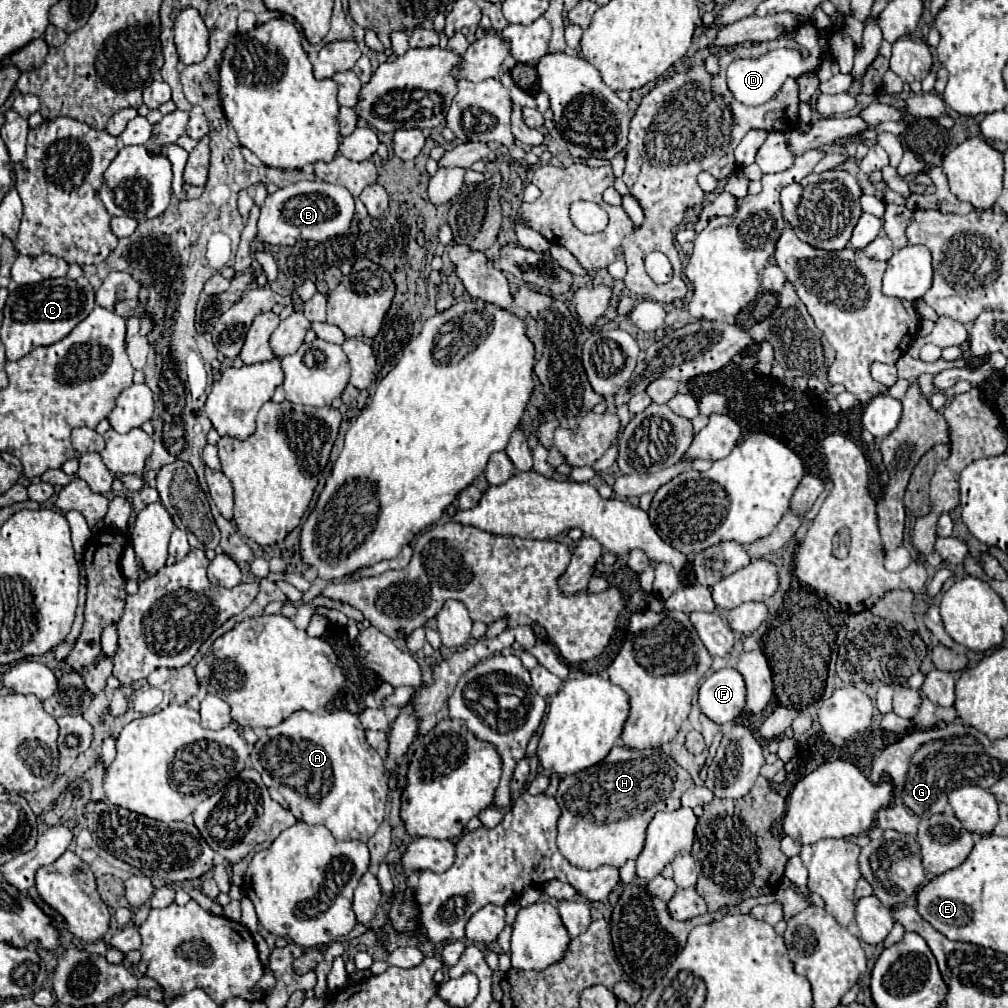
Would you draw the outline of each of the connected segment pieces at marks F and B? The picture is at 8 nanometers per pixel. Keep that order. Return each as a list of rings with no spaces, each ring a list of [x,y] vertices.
[[[722,668],[710,674],[698,692],[698,706],[704,716],[716,724],[734,722],[746,704],[744,678],[734,668]]]
[[[302,180],[278,188],[268,194],[258,218],[258,234],[256,238],[262,244],[272,246],[294,246],[296,242],[314,240],[324,242],[338,234],[344,234],[354,216],[354,196],[336,184],[328,184],[322,180]]]

